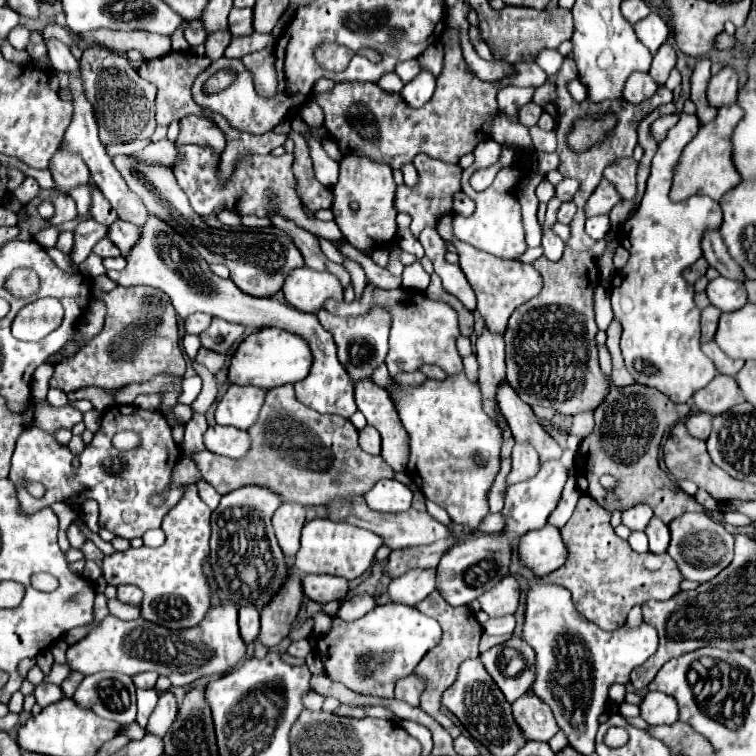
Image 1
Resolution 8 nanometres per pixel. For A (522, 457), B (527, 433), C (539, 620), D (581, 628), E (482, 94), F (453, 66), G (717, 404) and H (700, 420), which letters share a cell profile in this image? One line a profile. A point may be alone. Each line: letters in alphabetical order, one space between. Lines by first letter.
A
B
C D
E F
G
H

